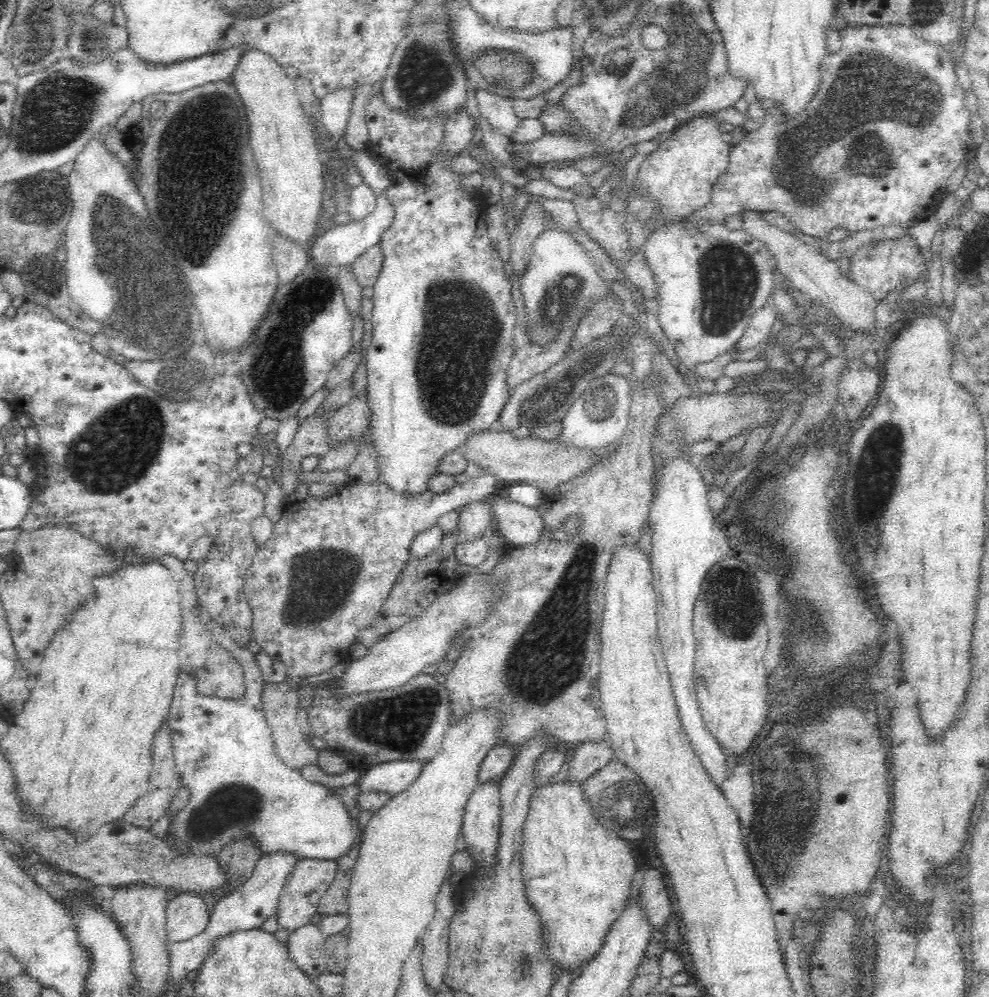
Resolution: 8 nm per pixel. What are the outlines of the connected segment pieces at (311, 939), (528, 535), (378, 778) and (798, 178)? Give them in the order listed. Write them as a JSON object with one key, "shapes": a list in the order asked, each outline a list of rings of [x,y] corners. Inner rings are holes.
{"shapes":[[[[308,923],[290,932],[287,940],[288,954],[312,980],[328,973],[328,952],[325,950],[325,938],[319,925]]],[[[498,497],[495,499],[495,501],[492,501],[491,507],[493,510],[493,515],[495,516],[495,527],[501,530],[503,537],[512,546],[535,545],[537,542],[540,542],[543,539],[544,533],[548,533],[548,537],[554,541],[561,540],[560,530],[554,529],[550,530],[550,532],[545,530],[545,522],[542,514],[540,514],[536,508],[530,508],[514,501],[506,501],[504,497]]],[[[392,761],[362,769],[359,789],[383,790],[398,794],[418,780],[424,770],[424,761]]],[[[838,22],[836,27],[840,33],[840,41],[842,41],[840,50],[834,54],[822,56],[820,80],[816,82],[816,92],[812,94],[812,98],[804,106],[804,111],[797,116],[788,116],[788,114],[782,114],[782,110],[776,104],[771,105],[766,110],[762,126],[754,132],[746,132],[746,136],[742,138],[740,143],[729,150],[729,166],[712,186],[708,204],[694,210],[690,216],[687,216],[686,220],[680,221],[681,228],[685,232],[700,232],[704,228],[714,226],[714,224],[724,226],[726,218],[730,214],[736,214],[736,212],[764,213],[772,212],[772,210],[780,212],[786,221],[790,221],[794,225],[794,229],[808,234],[808,236],[814,236],[814,238],[824,238],[837,228],[843,228],[849,234],[870,231],[878,227],[888,227],[889,225],[906,229],[925,219],[928,214],[933,213],[939,202],[944,200],[948,194],[948,190],[946,190],[948,178],[961,165],[962,160],[965,160],[965,155],[970,149],[968,146],[968,142],[970,142],[968,126],[970,126],[971,114],[964,103],[965,93],[958,83],[954,69],[956,65],[950,51],[948,51],[949,47],[942,44],[932,44],[920,38],[913,31],[913,28],[906,25],[850,25],[845,22]]]]}

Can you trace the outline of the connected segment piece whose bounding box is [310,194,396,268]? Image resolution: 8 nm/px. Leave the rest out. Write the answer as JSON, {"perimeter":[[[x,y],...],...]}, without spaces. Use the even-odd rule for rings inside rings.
{"perimeter":[[[384,194],[378,196],[376,208],[362,220],[350,222],[350,224],[336,225],[315,238],[315,242],[310,246],[310,258],[313,266],[326,268],[328,266],[340,267],[344,264],[352,264],[361,254],[366,252],[367,248],[381,241],[384,232],[394,224],[394,218],[396,218],[396,211],[392,201]]]}

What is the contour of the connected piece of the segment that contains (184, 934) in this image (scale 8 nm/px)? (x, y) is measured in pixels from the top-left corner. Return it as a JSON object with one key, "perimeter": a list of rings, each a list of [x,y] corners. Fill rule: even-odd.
{"perimeter":[[[178,894],[168,901],[166,932],[171,943],[190,940],[204,932],[211,916],[206,902],[198,895]]]}

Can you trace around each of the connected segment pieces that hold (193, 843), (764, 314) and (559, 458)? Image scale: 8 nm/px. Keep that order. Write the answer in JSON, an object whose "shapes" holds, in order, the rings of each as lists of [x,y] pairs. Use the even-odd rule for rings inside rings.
{"shapes":[[[[208,618],[207,629],[212,633],[213,640],[226,652],[229,653],[232,659],[236,659],[237,663],[241,665],[242,675],[244,680],[244,690],[245,692],[241,694],[242,698],[238,700],[232,700],[230,698],[214,697],[211,695],[201,695],[196,693],[196,687],[193,686],[193,678],[191,676],[182,675],[177,680],[176,688],[174,689],[174,700],[170,706],[170,719],[171,728],[176,730],[176,736],[174,736],[174,748],[176,748],[176,766],[180,774],[180,779],[182,780],[182,786],[186,786],[189,790],[189,801],[187,805],[179,810],[175,815],[174,819],[171,821],[168,832],[164,835],[170,834],[175,837],[175,840],[183,841],[189,848],[194,849],[196,853],[210,852],[215,853],[218,856],[218,852],[228,844],[232,842],[234,838],[242,836],[249,832],[258,842],[261,844],[261,852],[263,854],[268,854],[268,852],[276,852],[276,850],[283,850],[284,852],[291,852],[292,854],[299,854],[303,858],[312,858],[317,860],[333,860],[344,856],[352,846],[359,846],[363,842],[363,832],[356,819],[357,814],[350,814],[350,811],[346,808],[343,800],[330,788],[318,784],[316,782],[307,782],[301,776],[299,770],[294,770],[287,768],[284,763],[276,756],[274,752],[274,747],[272,744],[272,733],[268,723],[265,719],[265,713],[263,710],[263,690],[265,687],[265,681],[262,678],[260,668],[258,667],[256,656],[250,652],[247,648],[241,648],[235,644],[235,641],[228,635],[228,631],[222,628],[219,624],[214,623]]],[[[771,299],[768,300],[762,308],[756,309],[747,330],[744,331],[742,338],[738,340],[734,348],[730,351],[737,349],[737,352],[741,353],[746,350],[754,349],[761,344],[768,338],[772,326],[774,326],[774,322],[776,322],[776,314],[778,314],[778,312]]],[[[504,430],[472,436],[459,450],[470,463],[493,472],[499,479],[506,481],[507,485],[515,482],[528,483],[536,486],[542,493],[548,493],[559,484],[568,482],[575,476],[587,474],[588,471],[607,463],[619,450],[622,440],[623,438],[620,438],[600,448],[580,448],[578,444],[557,439],[546,442],[540,438],[516,438],[514,432]]]]}

